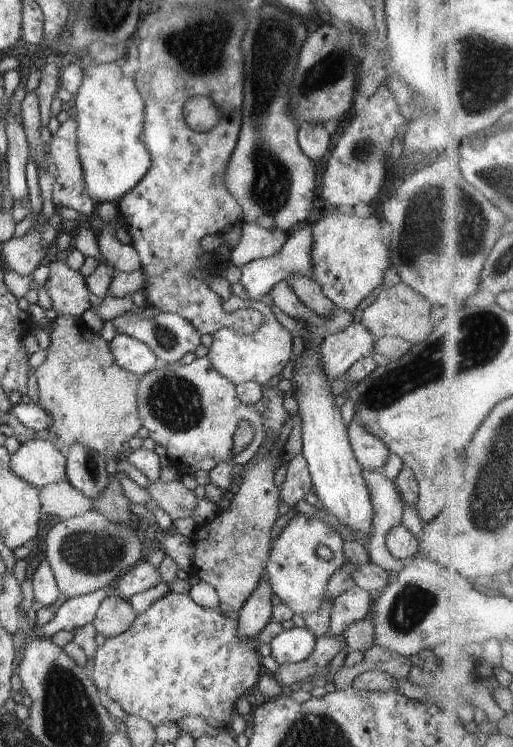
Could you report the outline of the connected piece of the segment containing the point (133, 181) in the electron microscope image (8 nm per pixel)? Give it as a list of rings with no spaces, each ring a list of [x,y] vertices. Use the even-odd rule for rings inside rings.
[[[82,59],[84,66],[83,79],[75,94],[74,106],[77,122],[77,147],[82,170],[84,171],[85,189],[91,196],[94,204],[116,203],[130,189],[133,189],[150,170],[152,161],[150,151],[144,144],[143,126],[145,124],[145,104],[141,94],[134,85],[132,77],[126,77],[122,73],[121,66],[115,62],[97,63],[88,59]]]

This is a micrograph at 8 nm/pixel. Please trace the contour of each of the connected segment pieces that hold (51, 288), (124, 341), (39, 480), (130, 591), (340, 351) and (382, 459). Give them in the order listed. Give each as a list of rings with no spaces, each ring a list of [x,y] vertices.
[[[54,260],[48,266],[50,275],[44,286],[52,298],[52,309],[58,315],[81,318],[86,310],[91,310],[90,291],[85,277],[60,260]]]
[[[118,333],[109,342],[115,363],[125,371],[143,377],[158,368],[159,358],[152,349],[136,337]]]
[[[32,439],[20,445],[10,464],[16,476],[41,489],[67,478],[66,461],[50,441]]]
[[[144,558],[122,574],[113,586],[118,596],[129,600],[134,594],[144,592],[159,582],[161,582],[161,577],[158,568]]]
[[[362,322],[349,324],[344,330],[328,335],[319,346],[327,377],[333,382],[342,376],[359,358],[372,356],[375,336]]]
[[[353,420],[347,426],[347,435],[356,460],[362,469],[382,471],[391,450],[369,430]]]

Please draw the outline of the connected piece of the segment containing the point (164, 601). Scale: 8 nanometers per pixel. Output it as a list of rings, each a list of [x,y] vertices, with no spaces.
[[[170,591],[163,598],[154,601],[144,613],[137,614],[136,620],[132,626],[119,635],[108,637],[104,643],[97,646],[96,656],[94,659],[94,671],[92,672],[91,681],[97,686],[100,692],[105,692],[114,702],[118,702],[128,715],[136,715],[137,717],[147,720],[154,728],[160,726],[162,722],[170,720],[170,722],[178,722],[187,716],[202,717],[206,720],[214,718],[220,722],[221,727],[227,727],[234,715],[235,704],[240,698],[250,692],[256,692],[256,684],[260,676],[264,673],[261,659],[256,654],[256,645],[250,640],[240,639],[237,636],[237,622],[223,615],[217,609],[207,609],[198,606],[190,595],[183,593],[174,593]]]

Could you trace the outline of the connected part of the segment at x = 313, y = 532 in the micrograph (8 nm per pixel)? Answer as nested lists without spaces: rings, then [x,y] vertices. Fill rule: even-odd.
[[[294,515],[282,528],[282,532],[273,542],[265,574],[271,592],[281,598],[281,602],[292,609],[294,614],[310,615],[319,611],[327,602],[327,586],[331,576],[347,561],[342,551],[344,541],[333,527],[323,523],[316,515]],[[324,544],[332,550],[334,556],[324,560],[316,553],[316,548]]]

